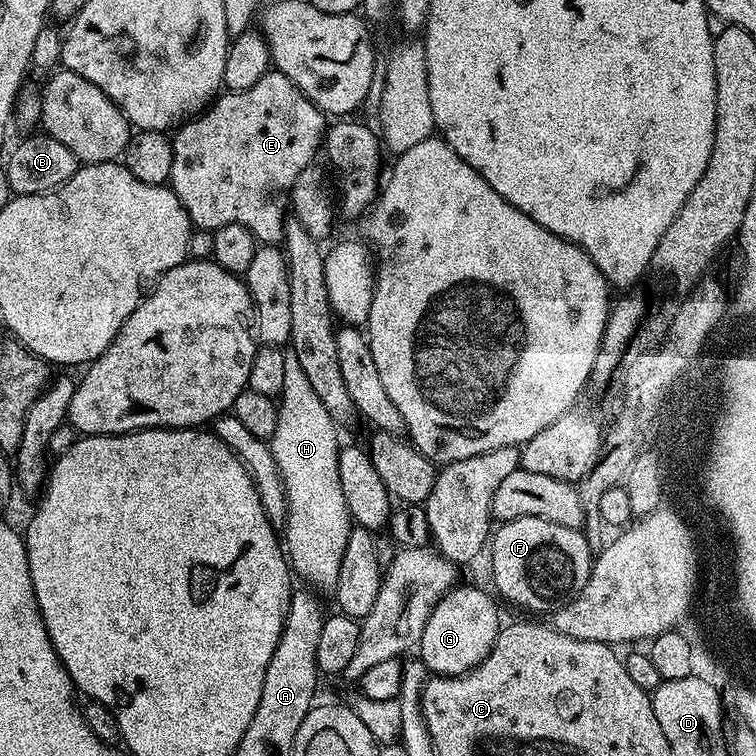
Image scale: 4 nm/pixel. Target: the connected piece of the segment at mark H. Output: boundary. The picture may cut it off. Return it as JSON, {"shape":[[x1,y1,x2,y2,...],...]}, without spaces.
{"shape":[[291,350,285,351,284,361,286,375,278,397,278,426,274,426,270,441,288,503,282,544,291,571,308,583,305,585,316,590,332,590,338,582,338,570,342,570,346,538,354,527,346,498,342,498,342,482,338,482,338,454,342,440,336,437,338,425,330,418,326,406,322,406,318,394,314,394,314,386,310,386,296,355]]}

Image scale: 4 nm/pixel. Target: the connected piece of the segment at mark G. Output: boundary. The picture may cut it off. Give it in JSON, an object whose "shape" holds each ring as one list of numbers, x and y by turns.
{"shape":[[461,583,434,606,418,645,420,660,437,676,461,676,478,666,490,654,502,627,496,604,480,588]]}

